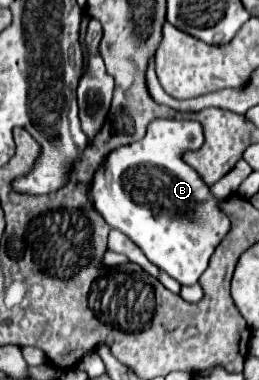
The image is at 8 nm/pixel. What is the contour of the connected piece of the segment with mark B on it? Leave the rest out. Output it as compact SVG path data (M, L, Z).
M158 119L148 125L148 133L138 143L120 147L108 155L104 165L96 171L92 183L92 197L96 209L102 213L106 223L112 229L122 231L130 237L136 247L164 273L174 277L180 285L196 285L214 249L220 245L222 237L228 235L230 219L222 211L224 199L212 197L210 185L182 161L182 153L199 149L204 143L202 127L196 121L176 121L176 119Z

